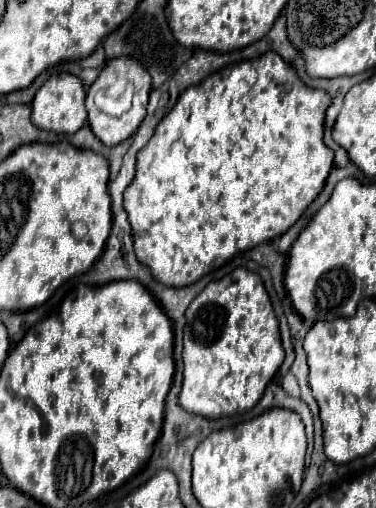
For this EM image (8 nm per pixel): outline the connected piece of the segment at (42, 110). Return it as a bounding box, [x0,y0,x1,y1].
[31,73,87,133]

